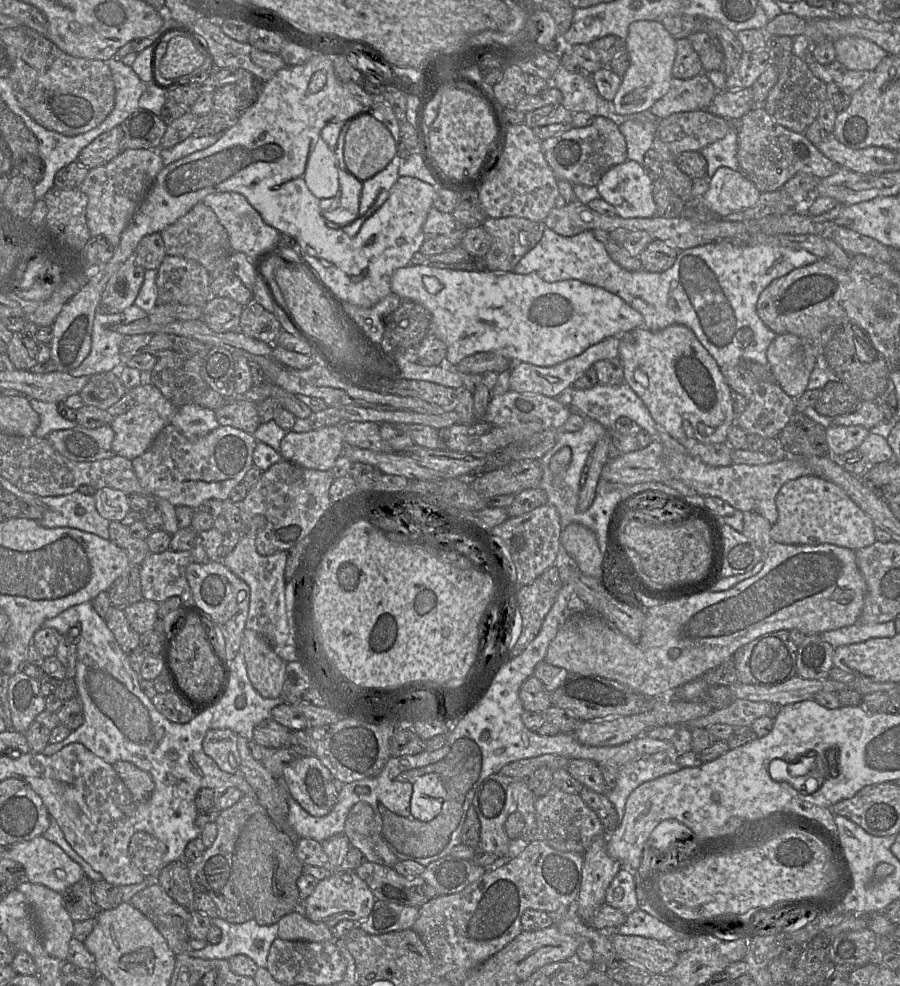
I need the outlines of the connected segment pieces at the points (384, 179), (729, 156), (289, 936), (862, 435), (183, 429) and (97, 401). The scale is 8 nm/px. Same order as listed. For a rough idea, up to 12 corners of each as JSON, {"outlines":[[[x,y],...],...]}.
{"outlines":[[[398,154],[363,181],[359,216],[373,215],[398,180]],[[738,122],[724,138],[700,151],[712,179],[720,167],[741,171],[737,160]],[[303,912],[279,922],[289,941],[335,941],[333,929]],[[863,426],[826,430],[829,454],[858,449],[870,431]],[[178,407],[169,423],[189,439],[220,426],[214,410]],[[118,372],[90,376],[85,405],[107,410],[127,392]]]}

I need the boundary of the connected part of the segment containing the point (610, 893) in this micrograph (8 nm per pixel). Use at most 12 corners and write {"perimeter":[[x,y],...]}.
{"perimeter":[[620,868],[605,902],[625,915],[638,909],[636,875]]}

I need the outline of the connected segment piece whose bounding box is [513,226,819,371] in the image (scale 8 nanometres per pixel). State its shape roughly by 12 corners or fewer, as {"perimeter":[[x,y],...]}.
{"perimeter":[[592,231],[542,238],[513,272],[601,287],[723,368],[767,367],[756,304],[819,258],[719,240],[627,271]]}

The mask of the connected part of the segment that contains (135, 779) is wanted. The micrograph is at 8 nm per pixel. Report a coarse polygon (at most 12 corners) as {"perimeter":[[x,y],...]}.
{"perimeter":[[128,761],[113,768],[135,803],[150,797],[155,784],[148,772]]}

